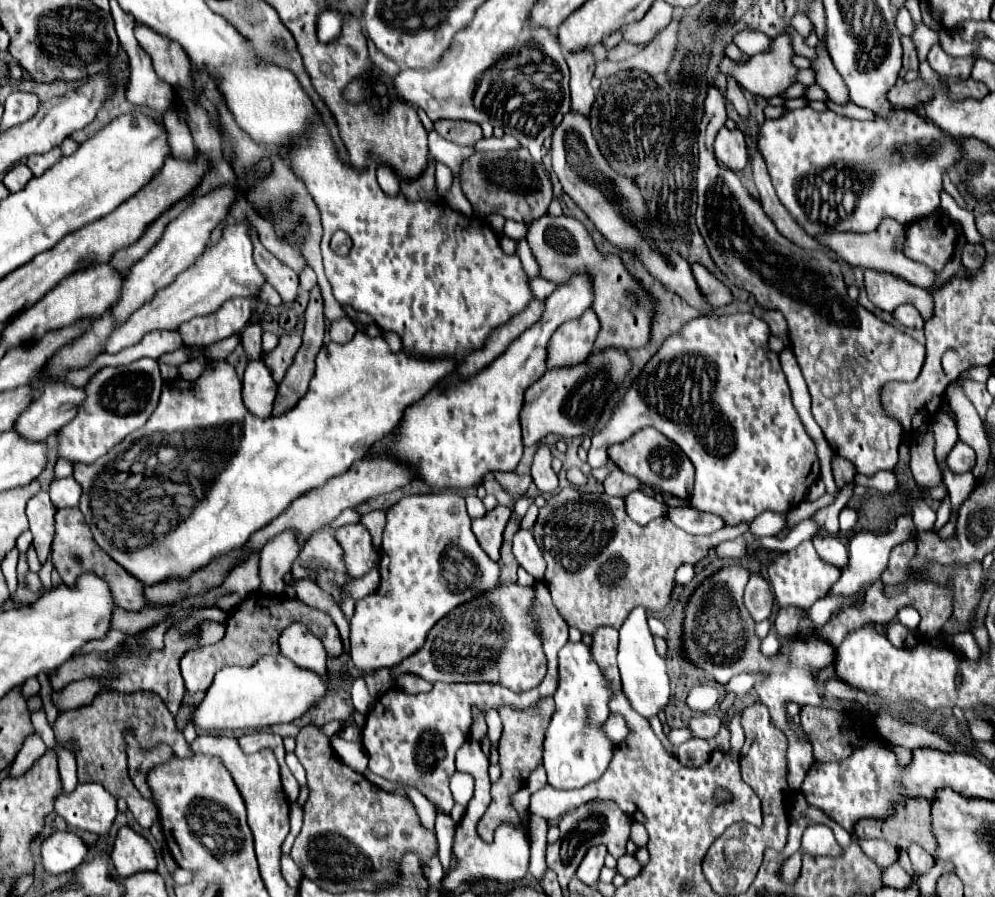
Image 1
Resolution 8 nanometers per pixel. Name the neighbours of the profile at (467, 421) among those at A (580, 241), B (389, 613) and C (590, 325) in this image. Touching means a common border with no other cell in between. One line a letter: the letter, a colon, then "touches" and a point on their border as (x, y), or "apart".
A: touches (591, 281)
B: touches (448, 489)
C: touches (556, 329)

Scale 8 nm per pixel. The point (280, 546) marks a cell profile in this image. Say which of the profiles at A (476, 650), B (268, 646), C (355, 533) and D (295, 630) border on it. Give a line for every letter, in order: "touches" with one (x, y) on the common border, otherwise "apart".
A: apart
B: touches (270, 593)
C: apart
D: apart

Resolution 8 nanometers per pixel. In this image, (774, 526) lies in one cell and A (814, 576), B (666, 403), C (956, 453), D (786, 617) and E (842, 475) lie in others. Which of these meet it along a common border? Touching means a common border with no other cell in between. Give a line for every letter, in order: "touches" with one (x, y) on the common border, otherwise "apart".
A: apart
B: touches (769, 510)
C: apart
D: apart
E: apart

